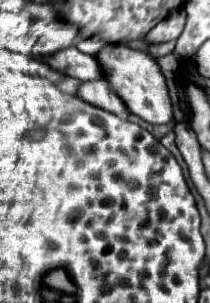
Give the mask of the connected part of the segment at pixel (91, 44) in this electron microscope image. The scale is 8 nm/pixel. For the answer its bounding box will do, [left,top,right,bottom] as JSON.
[77,38,107,54]

